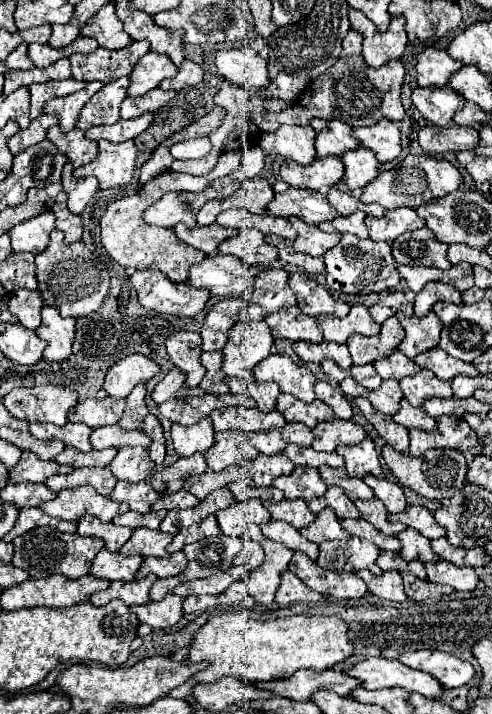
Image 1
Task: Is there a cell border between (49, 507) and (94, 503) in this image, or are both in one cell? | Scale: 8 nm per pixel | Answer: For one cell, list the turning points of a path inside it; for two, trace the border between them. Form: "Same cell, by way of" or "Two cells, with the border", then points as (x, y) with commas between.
Same cell, by way of (76, 503)

